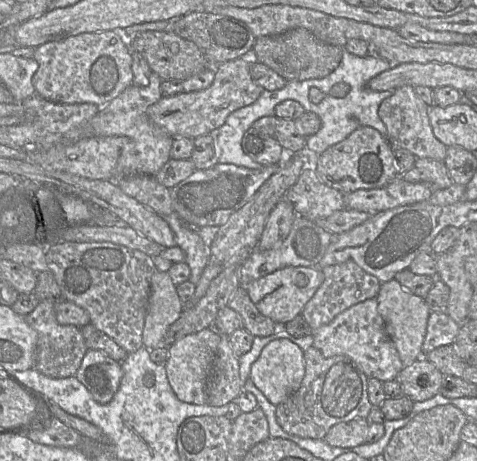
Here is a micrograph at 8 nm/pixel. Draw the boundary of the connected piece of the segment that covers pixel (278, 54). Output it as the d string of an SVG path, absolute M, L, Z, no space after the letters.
M304 28L292 29L274 36L257 37L252 49L259 63L268 66L286 81L324 78L339 66L343 54L342 47L322 42Z

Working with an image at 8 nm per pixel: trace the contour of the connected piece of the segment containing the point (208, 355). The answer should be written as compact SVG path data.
M208 327L184 336L168 348L168 359L165 363L166 375L179 400L196 405L207 404L208 380L216 358L220 334L222 333L215 328Z

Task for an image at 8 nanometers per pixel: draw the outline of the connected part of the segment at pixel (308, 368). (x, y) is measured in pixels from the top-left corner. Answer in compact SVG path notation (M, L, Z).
M313 345L307 348L303 354L305 375L300 387L276 406L277 422L286 433L301 438L323 439L335 424L354 418L368 417L372 408L368 398L368 377L351 358L345 355L325 357Z

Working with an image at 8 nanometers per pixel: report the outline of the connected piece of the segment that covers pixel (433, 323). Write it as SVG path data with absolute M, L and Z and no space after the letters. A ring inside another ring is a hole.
M431 312L422 344L422 356L428 354L437 347L452 345L459 329L460 325L446 312Z

